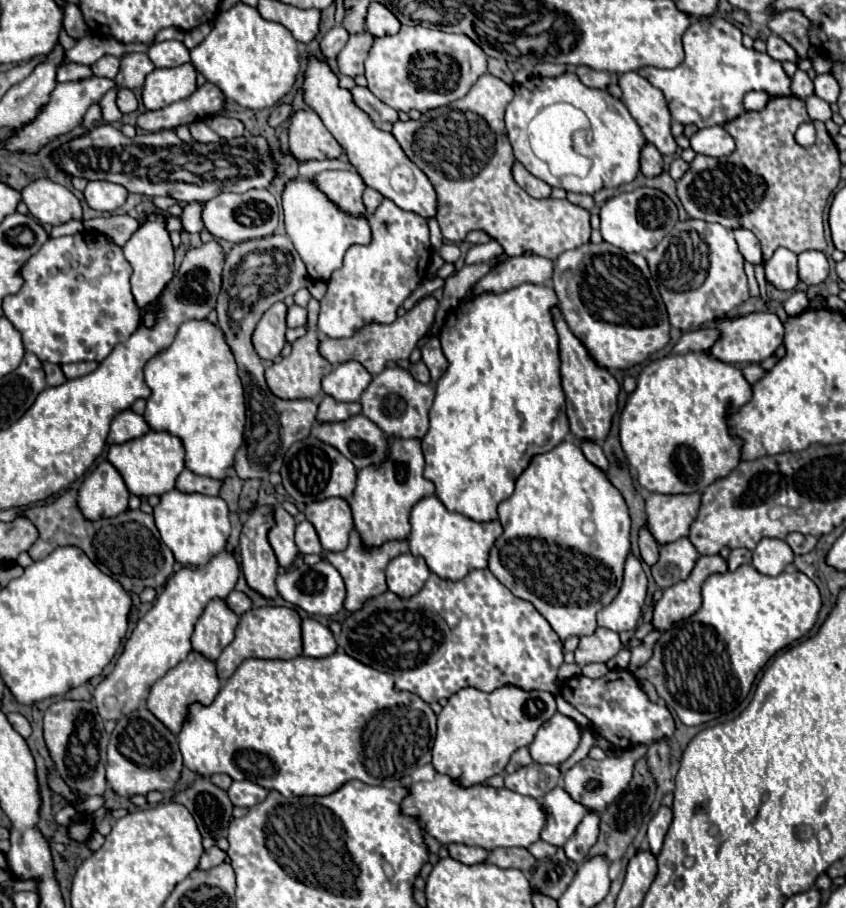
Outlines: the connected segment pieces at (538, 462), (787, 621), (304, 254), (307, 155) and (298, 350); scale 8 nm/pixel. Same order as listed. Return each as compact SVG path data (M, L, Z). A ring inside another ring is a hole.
M562 441L556 449L536 455L530 463L530 467L518 477L516 489L512 497L502 501L498 505L498 521L504 527L504 533L496 539L496 543L490 549L488 569L494 573L494 577L504 583L516 597L530 601L552 625L552 629L558 633L562 641L568 637L586 637L592 635L596 625L596 613L610 605L612 599L618 595L622 587L622 573L624 573L624 559L630 551L630 517L628 507L620 495L620 491L608 481L606 473L600 473L586 457L580 453L580 447L572 441ZM518 539L540 539L548 545L558 545L562 549L570 549L576 565L554 565L546 563L544 553L554 553L550 549L536 551L534 549L518 549Z
M742 565L734 573L716 573L702 585L702 607L698 613L660 635L654 645L652 659L644 665L646 679L656 687L668 709L674 711L684 725L704 725L724 713L730 713L748 697L758 671L778 651L808 635L818 619L820 607L820 591L804 573L780 573L778 577L768 577L758 573L752 565Z
M290 181L282 193L282 207L284 207L284 223L286 233L294 243L294 249L306 263L308 275L312 281L328 281L330 275L342 267L344 253L352 245L368 245L372 241L370 225L364 217L348 217L340 213L336 205L332 205L324 193L312 185L312 181Z
M296 111L292 115L288 141L292 155L300 163L338 159L344 153L342 145L332 133L328 133L326 125L314 111Z
M310 299L308 303L308 323L306 323L306 335L300 337L294 345L292 345L292 353L288 357L284 357L282 361L274 363L272 367L266 369L266 383L270 387L270 391L280 397L280 399L318 399L322 395L320 389L320 381L324 375L328 375L332 371L332 365L320 355L318 351L318 301Z

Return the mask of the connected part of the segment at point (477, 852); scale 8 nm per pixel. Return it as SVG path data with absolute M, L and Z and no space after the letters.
M448 845L450 857L464 863L464 865L478 865L484 863L488 857L486 849L480 847L468 847L468 845Z

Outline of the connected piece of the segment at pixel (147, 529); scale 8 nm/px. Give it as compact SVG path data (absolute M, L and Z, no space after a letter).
M68 489L54 503L28 507L26 517L40 531L38 541L28 551L28 555L34 561L48 557L56 547L76 545L86 551L92 563L96 563L104 573L112 575L116 581L122 583L126 591L132 591L132 593L140 593L144 587L162 587L166 579L172 575L172 567L176 563L174 555L160 539L160 533L154 525L152 515L146 515L140 509L136 511L128 509L112 519L90 521L82 515L78 507L78 491Z

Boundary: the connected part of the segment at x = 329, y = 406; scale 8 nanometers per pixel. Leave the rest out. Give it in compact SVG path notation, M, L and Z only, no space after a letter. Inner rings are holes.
M324 395L324 399L318 405L316 421L318 423L338 423L338 421L346 421L358 413L360 413L358 403L342 403L342 401L336 401L336 399Z

